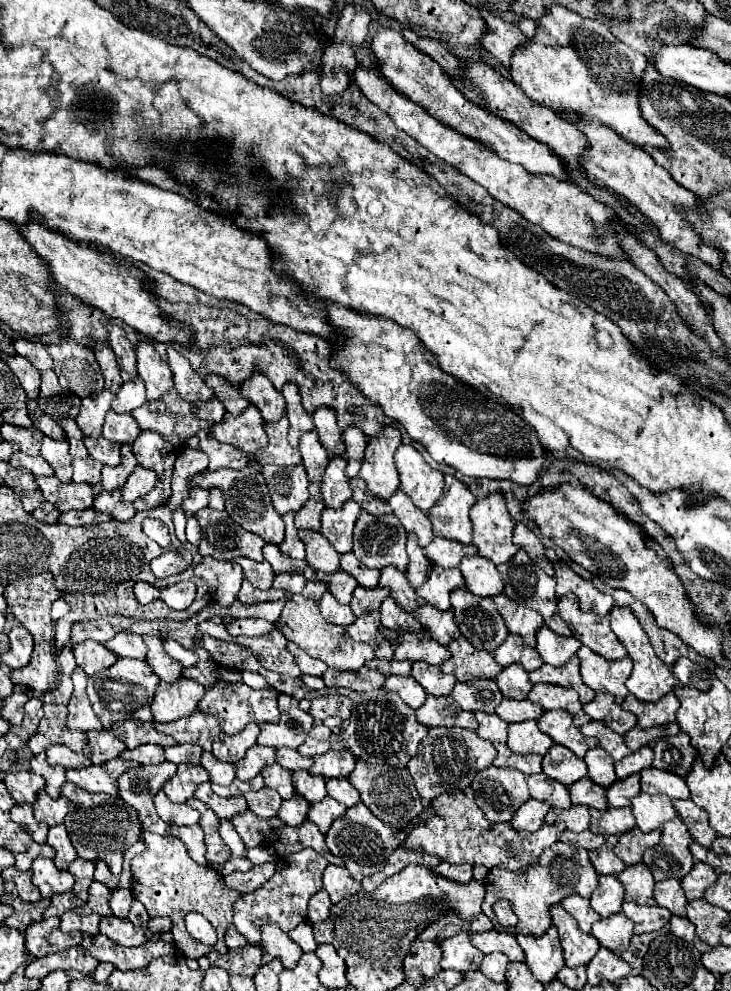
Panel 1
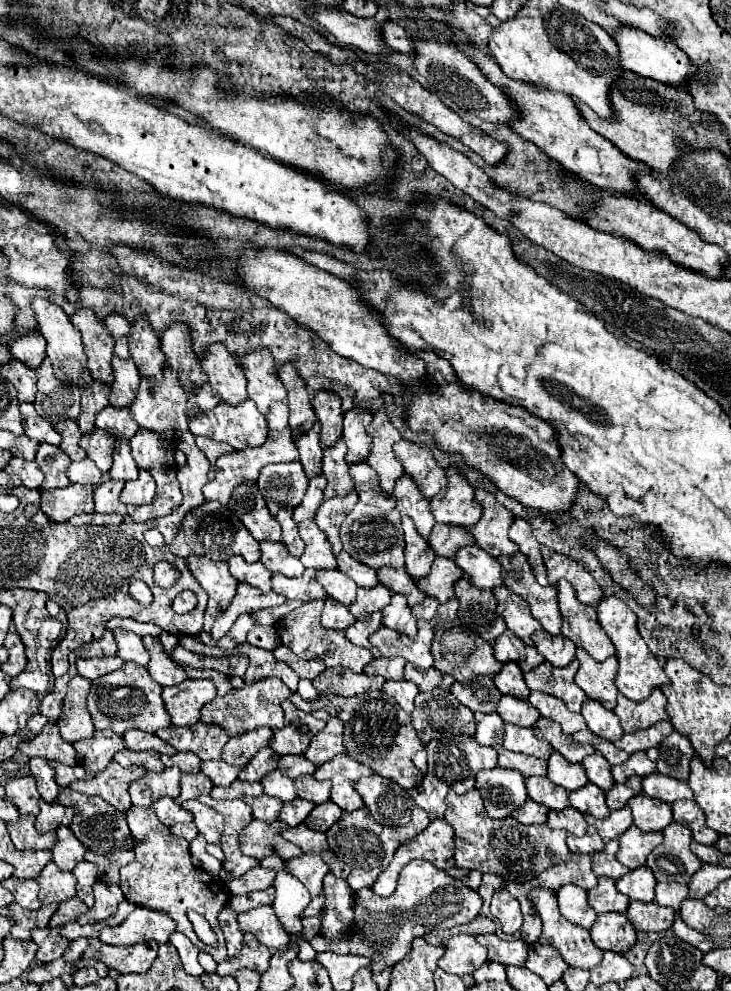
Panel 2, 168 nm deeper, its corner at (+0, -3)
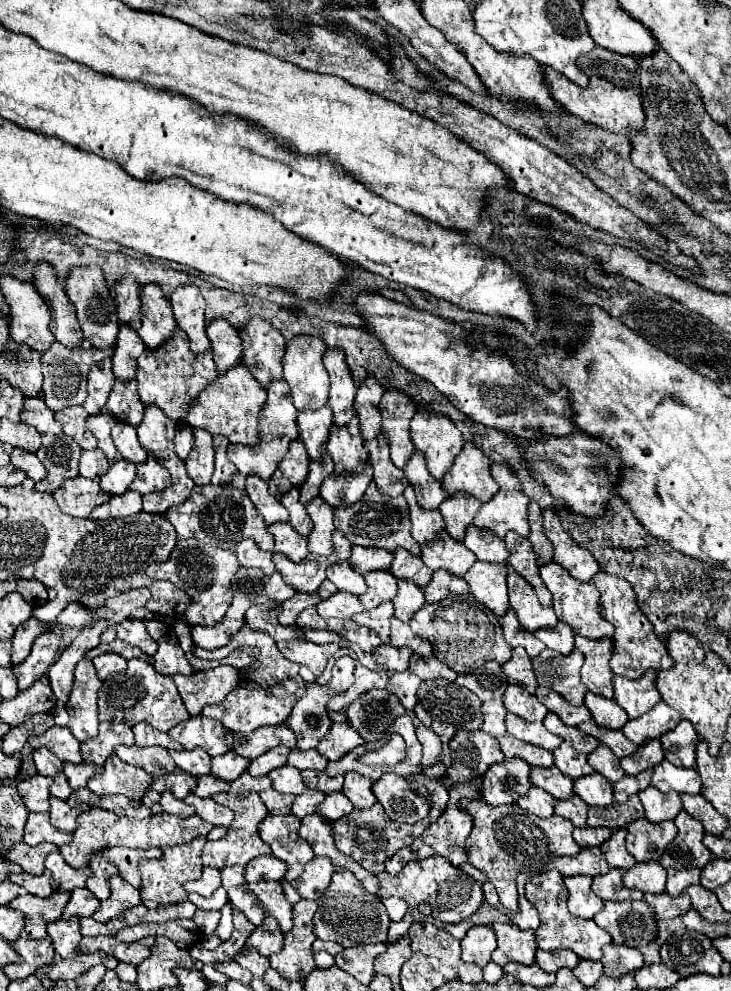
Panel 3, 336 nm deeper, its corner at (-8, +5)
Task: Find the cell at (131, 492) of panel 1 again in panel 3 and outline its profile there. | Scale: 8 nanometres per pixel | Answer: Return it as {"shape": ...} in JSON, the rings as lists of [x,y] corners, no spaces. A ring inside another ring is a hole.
{"shape":[[[149,456],[147,462],[137,466],[137,478],[131,484],[131,490],[139,494],[151,494],[151,492],[161,492],[167,486],[169,486],[167,468],[161,466],[153,456]]]}

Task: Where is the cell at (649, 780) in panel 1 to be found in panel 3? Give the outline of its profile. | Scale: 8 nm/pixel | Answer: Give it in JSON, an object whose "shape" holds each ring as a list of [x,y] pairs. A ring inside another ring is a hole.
{"shape":[[[663,760],[653,768],[651,786],[655,786],[661,792],[699,794],[701,780],[693,768],[677,768],[669,760]]]}

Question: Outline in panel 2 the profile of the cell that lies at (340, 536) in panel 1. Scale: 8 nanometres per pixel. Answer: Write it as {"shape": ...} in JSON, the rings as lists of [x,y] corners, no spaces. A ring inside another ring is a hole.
{"shape":[[[355,490],[349,492],[349,496],[343,496],[343,498],[325,498],[325,500],[321,502],[321,506],[317,508],[317,514],[315,514],[315,522],[317,522],[317,526],[327,534],[335,556],[341,552],[339,526],[341,526],[341,522],[345,520],[345,516],[347,516],[347,514],[353,510],[353,506],[355,506],[353,496],[357,496]]]}

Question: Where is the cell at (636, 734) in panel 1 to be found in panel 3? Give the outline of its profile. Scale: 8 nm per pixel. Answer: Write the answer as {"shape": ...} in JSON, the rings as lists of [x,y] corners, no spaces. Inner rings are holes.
{"shape":[[[659,702],[653,710],[647,714],[629,720],[625,728],[621,730],[633,744],[641,746],[645,740],[659,738],[661,734],[673,730],[681,722],[681,716],[677,716],[677,710],[669,708],[665,702]]]}

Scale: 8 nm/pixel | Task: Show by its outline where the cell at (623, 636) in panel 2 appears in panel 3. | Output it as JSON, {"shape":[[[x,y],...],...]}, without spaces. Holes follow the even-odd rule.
{"shape":[[[599,572],[593,578],[593,584],[601,592],[603,618],[609,620],[615,626],[615,634],[613,634],[615,650],[613,650],[613,658],[611,658],[613,674],[639,680],[647,670],[657,670],[659,672],[659,670],[673,668],[673,658],[667,654],[665,644],[653,632],[651,622],[645,618],[645,614],[639,612],[639,606],[635,602],[635,592],[627,584],[627,580],[619,578],[619,576],[611,576],[611,574]]]}

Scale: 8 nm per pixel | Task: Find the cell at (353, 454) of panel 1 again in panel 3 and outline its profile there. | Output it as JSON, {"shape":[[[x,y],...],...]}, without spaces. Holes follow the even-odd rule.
{"shape":[[[373,376],[363,380],[363,384],[357,388],[353,408],[355,408],[359,424],[361,424],[363,440],[371,440],[381,430],[381,416],[379,416],[377,404],[379,404],[383,392],[385,392],[385,388],[381,388],[381,384],[377,384],[377,380],[373,380]]]}

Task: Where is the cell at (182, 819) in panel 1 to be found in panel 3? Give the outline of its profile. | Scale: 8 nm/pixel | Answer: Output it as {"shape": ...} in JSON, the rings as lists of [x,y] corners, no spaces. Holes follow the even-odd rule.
{"shape":[[[163,792],[159,804],[161,804],[163,812],[167,812],[167,814],[175,814],[175,816],[191,816],[193,814],[193,806],[175,798],[171,792]]]}

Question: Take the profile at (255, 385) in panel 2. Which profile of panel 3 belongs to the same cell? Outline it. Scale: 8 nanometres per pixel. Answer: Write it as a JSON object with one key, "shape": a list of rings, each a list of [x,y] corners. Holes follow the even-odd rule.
{"shape":[[[253,318],[239,332],[243,340],[243,364],[251,370],[255,380],[269,388],[273,380],[283,378],[281,356],[285,352],[285,340],[279,330],[261,318]]]}

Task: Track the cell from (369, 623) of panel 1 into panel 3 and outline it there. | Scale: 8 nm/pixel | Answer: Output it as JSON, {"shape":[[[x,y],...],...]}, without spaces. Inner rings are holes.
{"shape":[[[385,602],[385,604],[379,604],[373,610],[367,610],[363,614],[357,614],[353,620],[357,624],[363,624],[363,626],[375,630],[377,636],[385,644],[389,644],[389,622],[391,622],[391,618],[393,618],[393,604],[391,602]]]}

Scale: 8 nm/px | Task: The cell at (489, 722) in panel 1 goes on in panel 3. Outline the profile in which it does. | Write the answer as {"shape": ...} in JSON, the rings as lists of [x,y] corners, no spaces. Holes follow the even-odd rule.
{"shape":[[[501,698],[497,700],[489,700],[489,702],[483,702],[483,726],[481,730],[499,738],[505,734],[505,706],[501,702]]]}

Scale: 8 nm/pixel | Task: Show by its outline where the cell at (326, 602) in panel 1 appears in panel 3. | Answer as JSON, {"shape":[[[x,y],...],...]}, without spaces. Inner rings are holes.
{"shape":[[[335,592],[331,598],[321,600],[317,604],[317,612],[323,618],[353,618],[355,614],[361,614],[365,608],[359,602],[357,596],[349,592]]]}

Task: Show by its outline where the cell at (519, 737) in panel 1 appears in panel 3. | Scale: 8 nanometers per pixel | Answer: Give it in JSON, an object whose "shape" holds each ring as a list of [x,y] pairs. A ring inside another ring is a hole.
{"shape":[[[507,714],[505,724],[507,724],[507,732],[513,734],[515,738],[529,742],[529,744],[535,744],[535,746],[541,746],[549,752],[553,752],[563,742],[559,736],[547,732],[541,722],[525,722],[513,714]]]}

